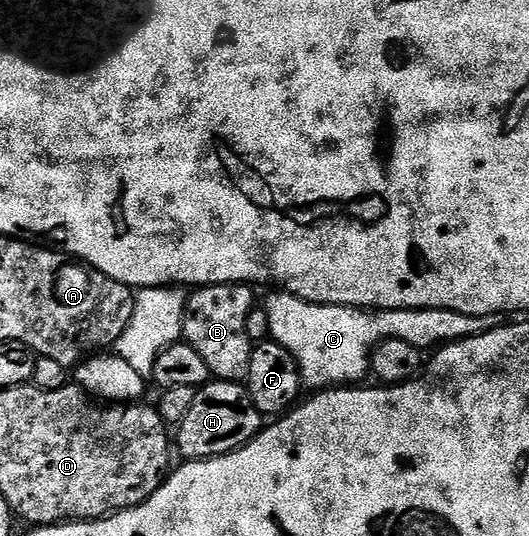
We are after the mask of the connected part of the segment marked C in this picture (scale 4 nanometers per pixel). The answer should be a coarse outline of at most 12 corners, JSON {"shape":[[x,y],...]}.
{"shape":[[272,291],[271,340],[312,391],[363,382],[397,337],[428,351],[496,317],[369,311]]}

